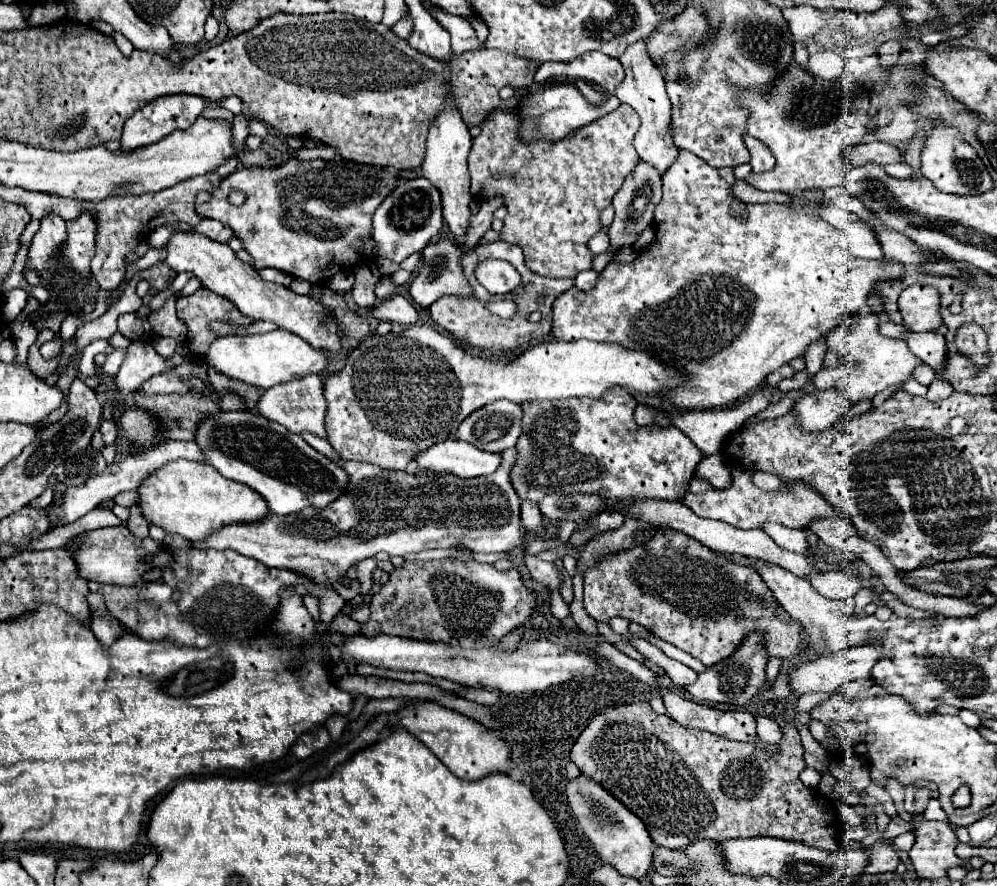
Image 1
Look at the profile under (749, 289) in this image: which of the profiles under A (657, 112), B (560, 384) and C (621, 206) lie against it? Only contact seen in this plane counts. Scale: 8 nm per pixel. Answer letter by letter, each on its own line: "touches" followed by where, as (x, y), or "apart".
A: touches (672, 162)
B: touches (635, 349)
C: touches (658, 200)

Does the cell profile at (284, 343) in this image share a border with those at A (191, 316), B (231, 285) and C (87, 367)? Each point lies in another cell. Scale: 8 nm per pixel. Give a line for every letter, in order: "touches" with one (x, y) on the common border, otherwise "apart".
A: touches (209, 347)
B: touches (307, 342)
C: apart

